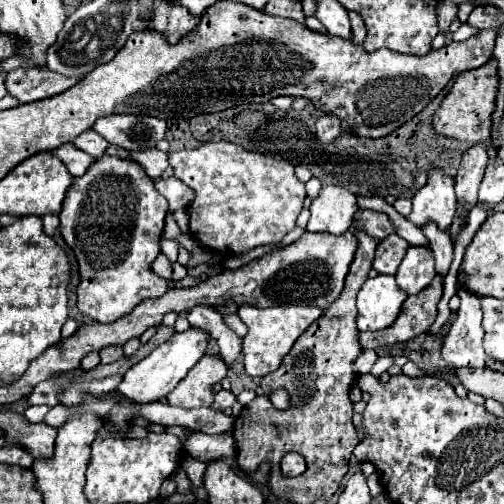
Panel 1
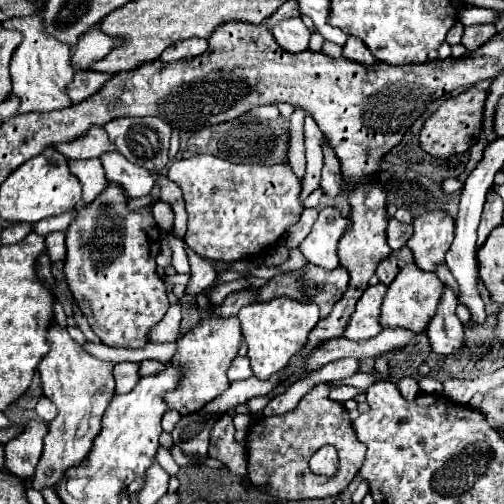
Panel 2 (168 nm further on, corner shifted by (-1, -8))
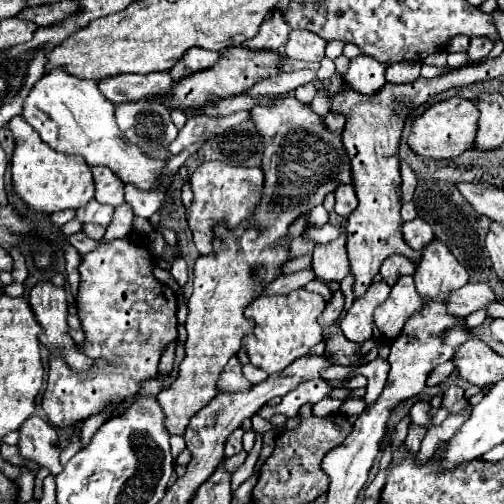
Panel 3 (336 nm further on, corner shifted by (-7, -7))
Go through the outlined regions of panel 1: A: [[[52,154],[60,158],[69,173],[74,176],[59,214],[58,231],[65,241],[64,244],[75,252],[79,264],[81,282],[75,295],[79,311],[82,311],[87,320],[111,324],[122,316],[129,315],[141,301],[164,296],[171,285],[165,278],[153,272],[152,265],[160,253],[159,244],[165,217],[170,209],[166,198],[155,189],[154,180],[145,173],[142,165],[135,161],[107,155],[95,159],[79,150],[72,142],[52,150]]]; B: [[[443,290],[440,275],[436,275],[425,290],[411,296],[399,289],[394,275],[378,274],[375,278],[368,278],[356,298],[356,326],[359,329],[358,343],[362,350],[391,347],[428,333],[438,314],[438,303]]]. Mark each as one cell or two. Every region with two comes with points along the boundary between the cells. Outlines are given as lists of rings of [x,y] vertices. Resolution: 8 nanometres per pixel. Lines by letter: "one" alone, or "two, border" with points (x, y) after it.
A: two, border (95, 159), (83, 175), (74, 178)
B: two, border (408, 296), (400, 305), (394, 320), (386, 327), (374, 331), (359, 331)

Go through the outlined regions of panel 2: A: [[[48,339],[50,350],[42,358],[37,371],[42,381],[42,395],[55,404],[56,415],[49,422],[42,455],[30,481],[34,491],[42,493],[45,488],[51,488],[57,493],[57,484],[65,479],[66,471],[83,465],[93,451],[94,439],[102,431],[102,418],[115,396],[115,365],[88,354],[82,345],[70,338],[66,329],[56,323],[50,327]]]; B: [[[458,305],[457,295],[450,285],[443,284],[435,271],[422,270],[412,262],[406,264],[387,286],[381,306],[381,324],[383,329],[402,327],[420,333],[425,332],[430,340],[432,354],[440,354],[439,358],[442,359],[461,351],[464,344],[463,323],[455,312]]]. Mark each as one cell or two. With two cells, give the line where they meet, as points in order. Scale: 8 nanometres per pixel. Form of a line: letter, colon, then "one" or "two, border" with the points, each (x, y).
A: one
B: two, border (444, 284), (434, 312), (424, 331)

